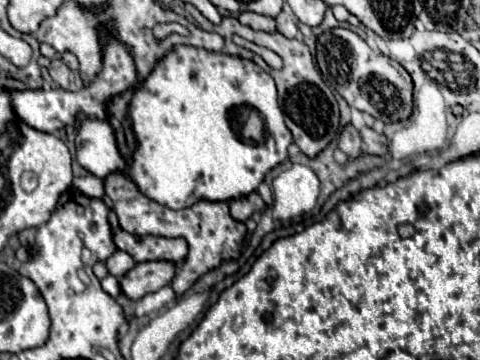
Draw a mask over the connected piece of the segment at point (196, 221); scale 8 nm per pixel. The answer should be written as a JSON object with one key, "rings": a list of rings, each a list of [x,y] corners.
{"rings":[[[115,172],[105,178],[105,194],[113,200],[113,210],[119,216],[119,226],[135,236],[165,236],[165,238],[185,238],[189,244],[189,254],[183,266],[177,268],[177,276],[171,282],[175,296],[183,296],[203,274],[215,270],[225,260],[237,260],[241,256],[241,246],[247,234],[243,222],[237,222],[229,214],[227,202],[197,202],[185,210],[171,210],[155,200],[149,200],[127,172]]]}

